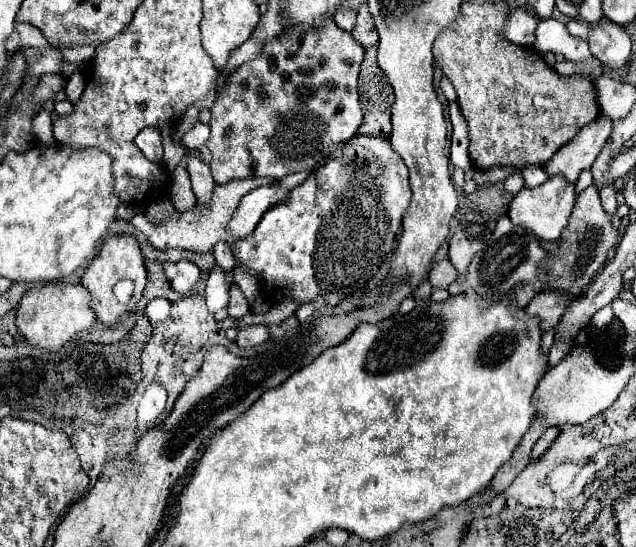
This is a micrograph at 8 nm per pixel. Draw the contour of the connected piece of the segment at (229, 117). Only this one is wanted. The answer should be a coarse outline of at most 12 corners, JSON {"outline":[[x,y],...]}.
{"outline":[[333,19],[271,37],[209,109],[215,183],[317,167],[363,121]]}

